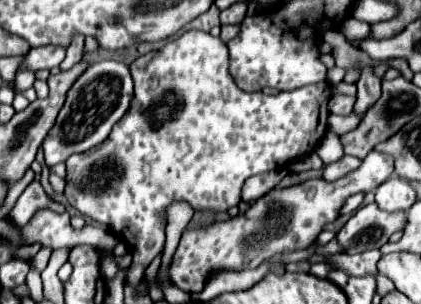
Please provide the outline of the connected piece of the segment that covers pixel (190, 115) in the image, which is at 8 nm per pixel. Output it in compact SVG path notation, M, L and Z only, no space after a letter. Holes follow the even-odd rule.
M197 29L185 31L177 39L167 41L159 51L137 59L131 63L135 97L127 115L115 123L101 145L85 153L73 154L65 163L67 201L83 215L107 225L119 239L123 239L125 233L125 243L133 251L133 263L125 277L131 287L141 281L149 263L163 251L165 223L159 221L159 215L165 213L165 207L171 201L187 201L195 211L227 211L229 207L239 205L241 187L247 177L281 169L295 157L305 157L327 131L327 103L331 99L327 83L283 91L273 97L267 97L265 93L245 93L235 87L235 81L227 71L227 63L227 45ZM105 167L113 169L115 177L107 187L93 185L93 175Z

